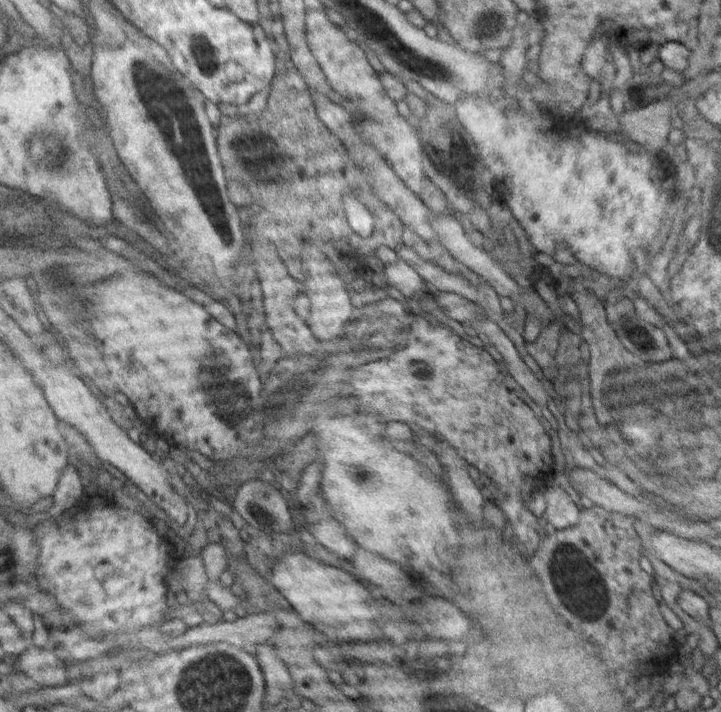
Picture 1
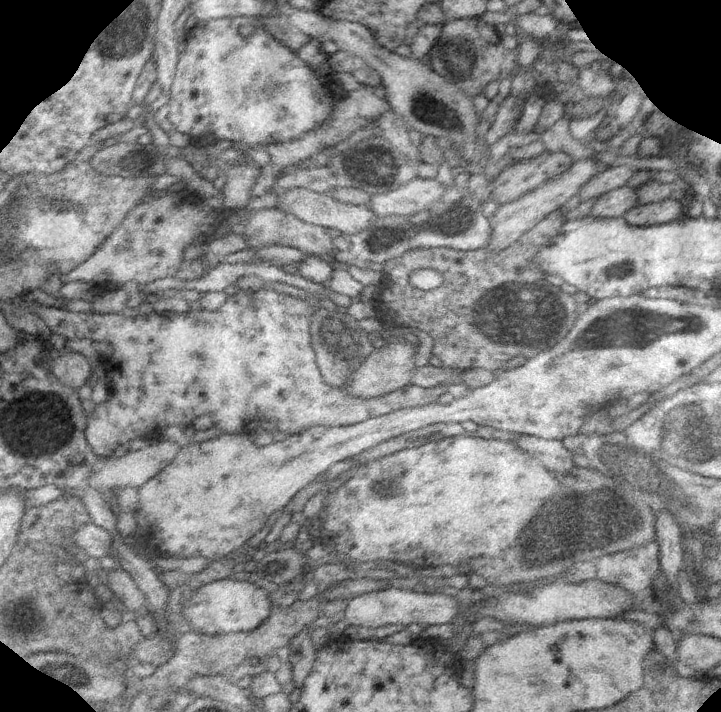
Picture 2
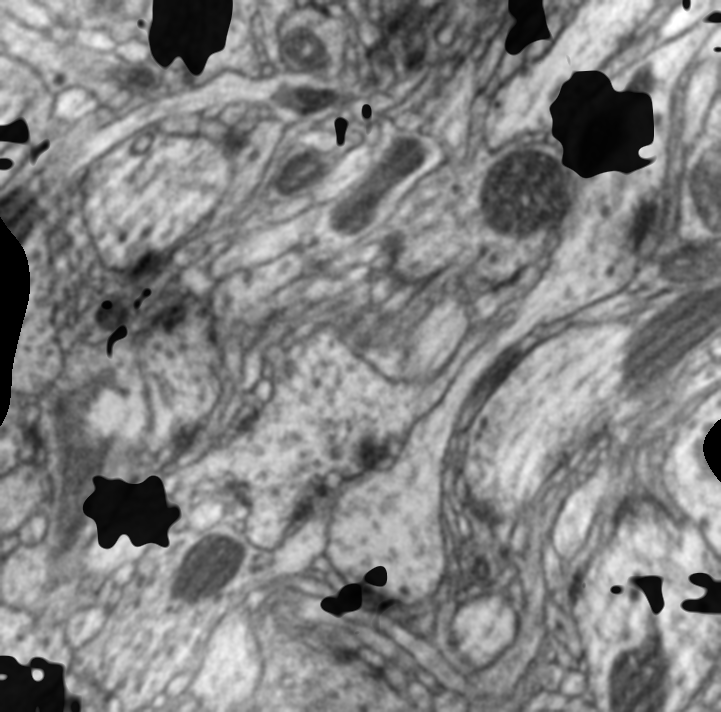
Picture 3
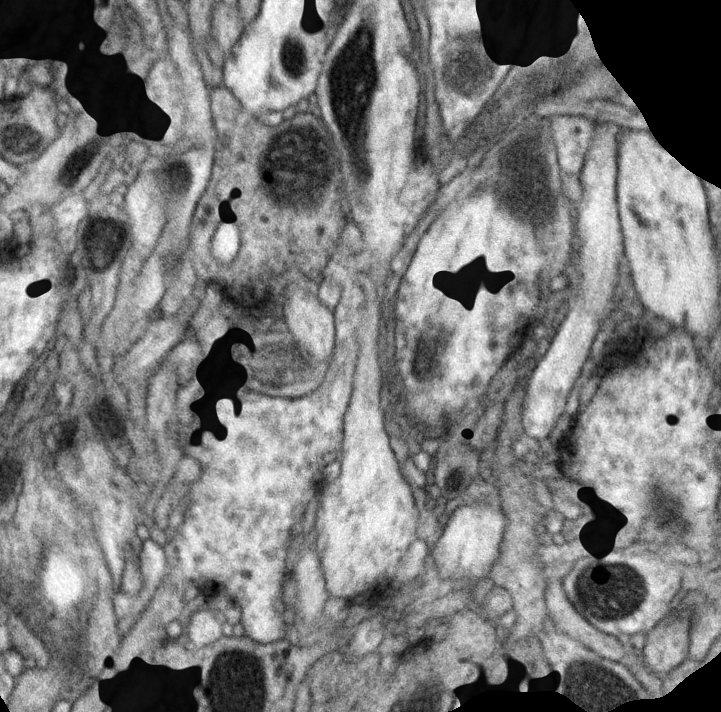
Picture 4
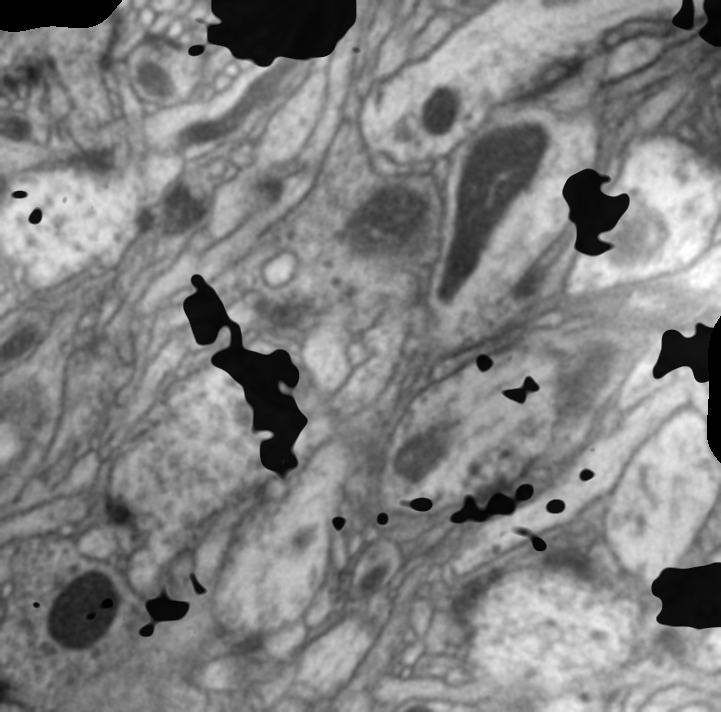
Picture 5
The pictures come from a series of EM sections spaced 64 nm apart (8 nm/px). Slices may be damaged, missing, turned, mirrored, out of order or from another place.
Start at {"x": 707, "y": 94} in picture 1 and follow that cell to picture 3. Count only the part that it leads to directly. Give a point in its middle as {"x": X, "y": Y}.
{"x": 73, "y": 105}

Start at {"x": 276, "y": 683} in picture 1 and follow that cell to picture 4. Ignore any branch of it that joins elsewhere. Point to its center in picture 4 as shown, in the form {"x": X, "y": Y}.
{"x": 565, "y": 616}

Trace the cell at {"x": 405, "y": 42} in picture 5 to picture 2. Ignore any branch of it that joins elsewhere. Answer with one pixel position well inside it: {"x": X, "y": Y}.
{"x": 619, "y": 202}

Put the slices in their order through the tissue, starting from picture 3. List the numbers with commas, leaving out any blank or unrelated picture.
3, 2, 4, 5, 1

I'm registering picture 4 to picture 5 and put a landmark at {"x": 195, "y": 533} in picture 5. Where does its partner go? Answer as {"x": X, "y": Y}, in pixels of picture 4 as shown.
{"x": 283, "y": 558}

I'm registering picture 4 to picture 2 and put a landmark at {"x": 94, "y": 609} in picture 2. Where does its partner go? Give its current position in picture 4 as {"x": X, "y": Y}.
{"x": 429, "y": 648}

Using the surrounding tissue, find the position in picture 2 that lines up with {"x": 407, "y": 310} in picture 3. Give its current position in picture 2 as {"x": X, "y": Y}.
{"x": 365, "y": 338}

